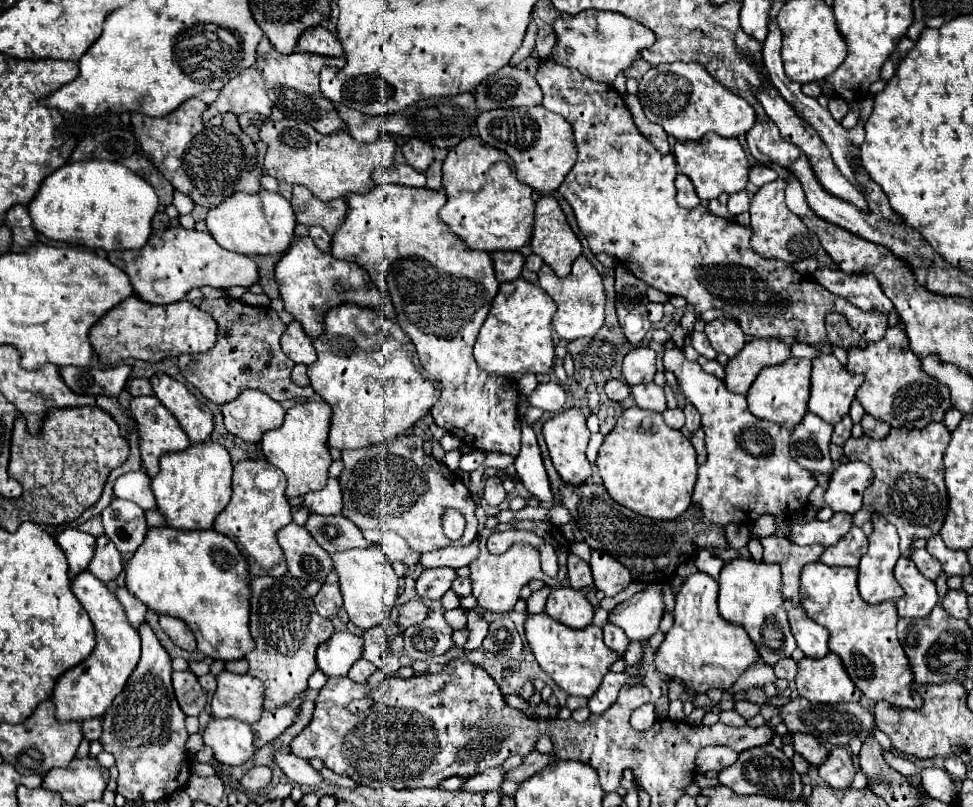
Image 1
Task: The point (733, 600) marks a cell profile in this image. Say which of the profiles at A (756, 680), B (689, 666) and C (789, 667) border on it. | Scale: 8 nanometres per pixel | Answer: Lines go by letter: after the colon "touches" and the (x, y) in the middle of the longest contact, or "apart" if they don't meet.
A: touches (766, 663)
B: touches (736, 622)
C: touches (781, 659)

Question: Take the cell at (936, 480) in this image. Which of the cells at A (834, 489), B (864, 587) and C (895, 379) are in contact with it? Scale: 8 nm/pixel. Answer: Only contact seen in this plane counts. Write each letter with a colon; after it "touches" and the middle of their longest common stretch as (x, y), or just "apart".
A: touches (871, 470)
B: touches (893, 526)
C: touches (916, 428)

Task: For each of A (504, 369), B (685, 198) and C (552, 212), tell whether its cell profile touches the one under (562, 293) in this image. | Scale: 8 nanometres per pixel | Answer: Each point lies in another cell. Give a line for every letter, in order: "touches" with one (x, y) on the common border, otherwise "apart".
A: touches (553, 302)
B: apart
C: touches (555, 272)

